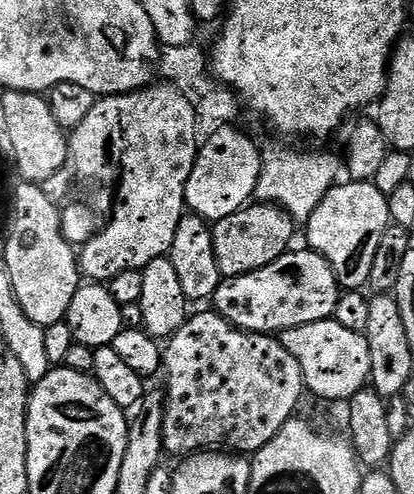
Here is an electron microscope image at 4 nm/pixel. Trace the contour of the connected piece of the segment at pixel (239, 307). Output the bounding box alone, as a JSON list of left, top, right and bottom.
[213,249,341,335]

